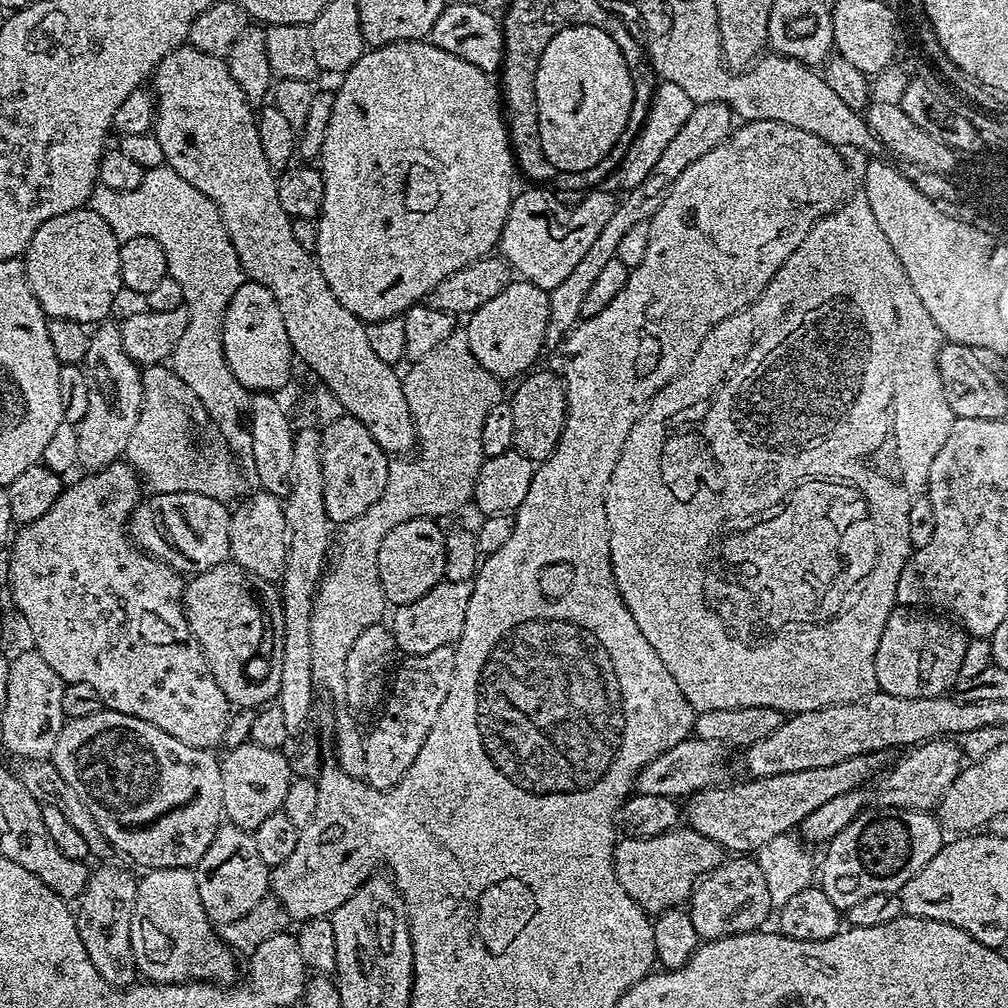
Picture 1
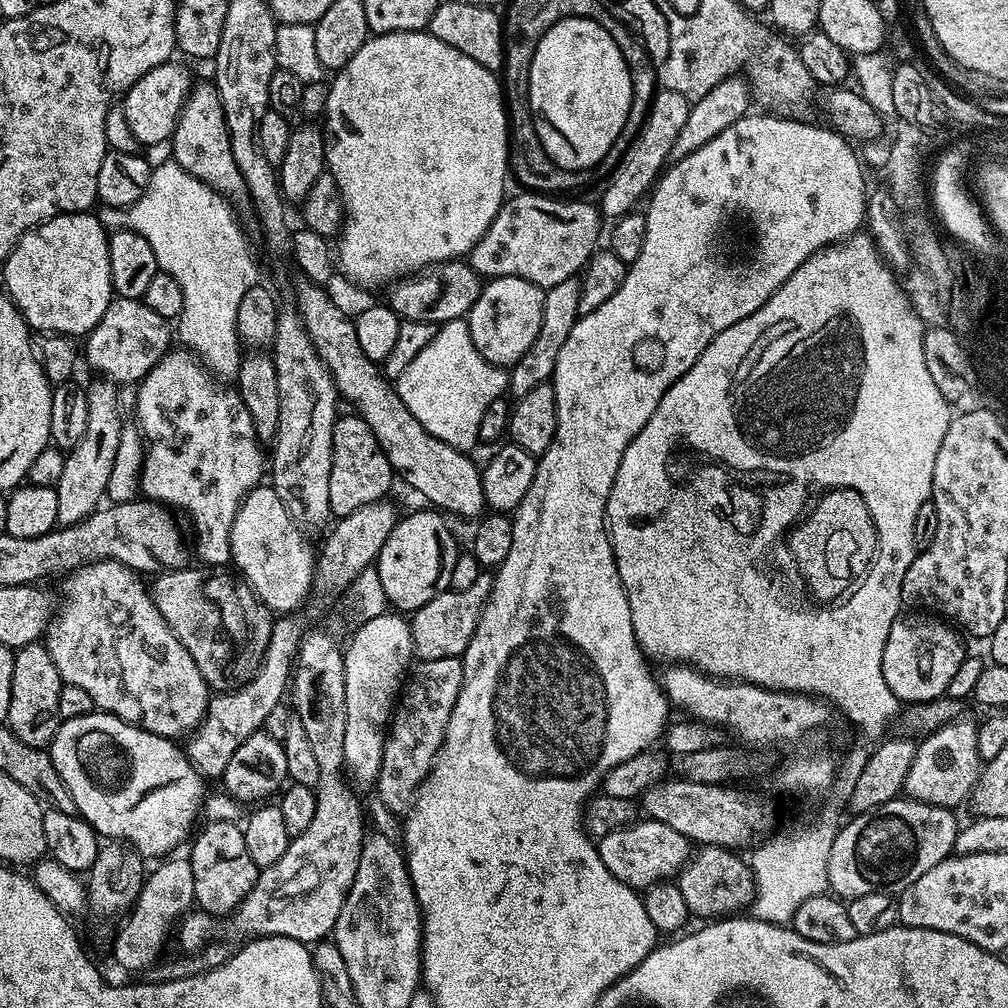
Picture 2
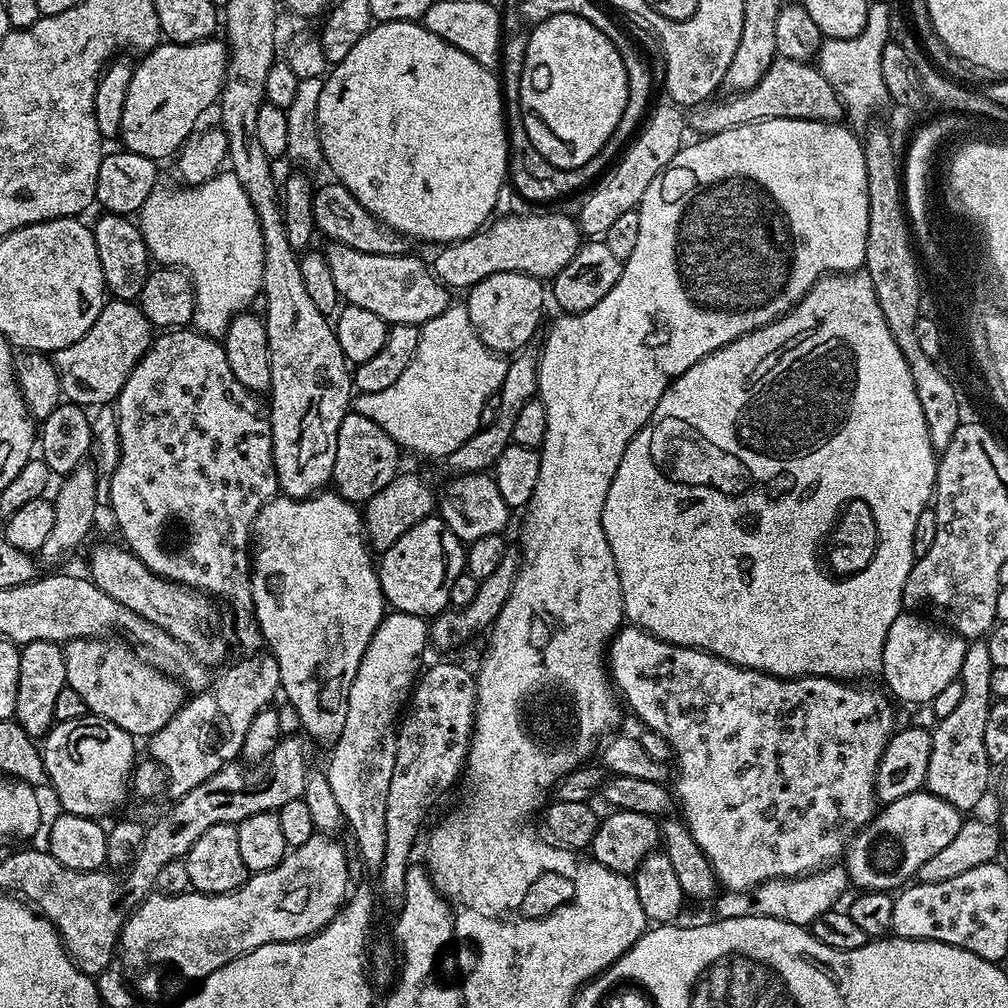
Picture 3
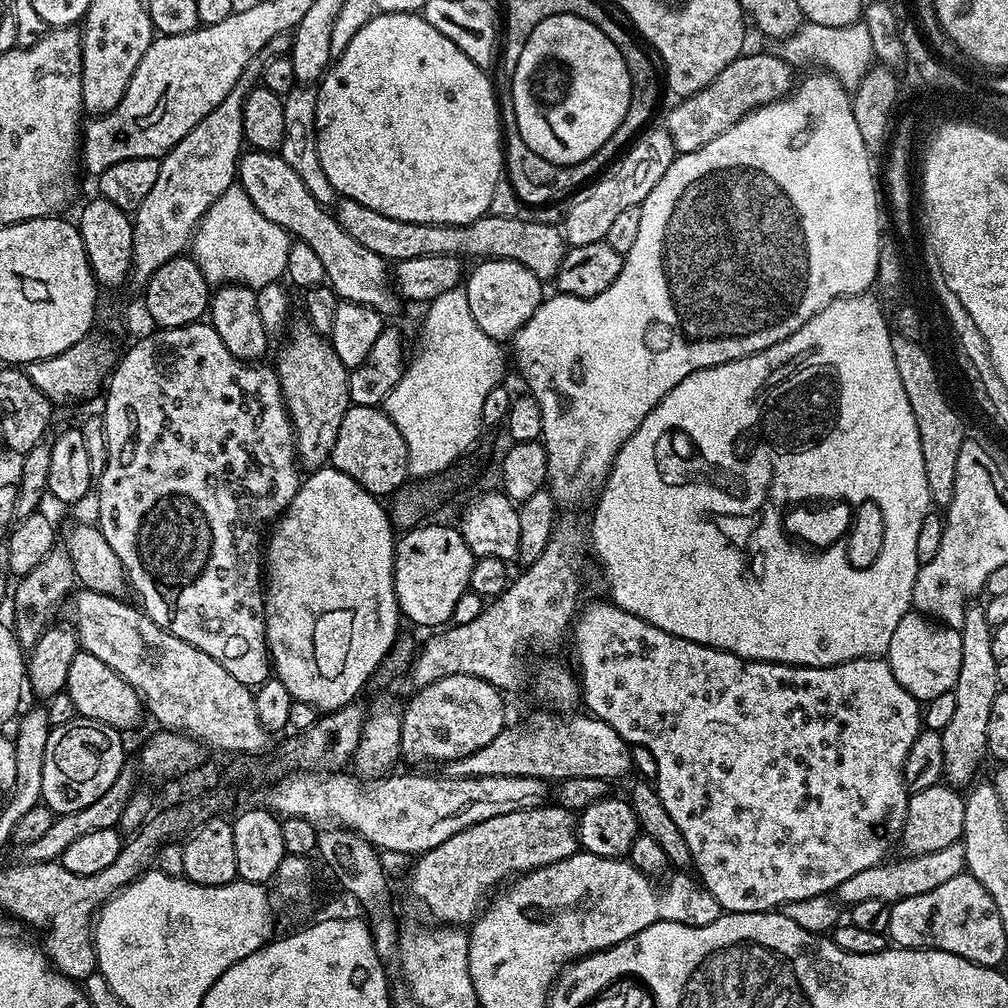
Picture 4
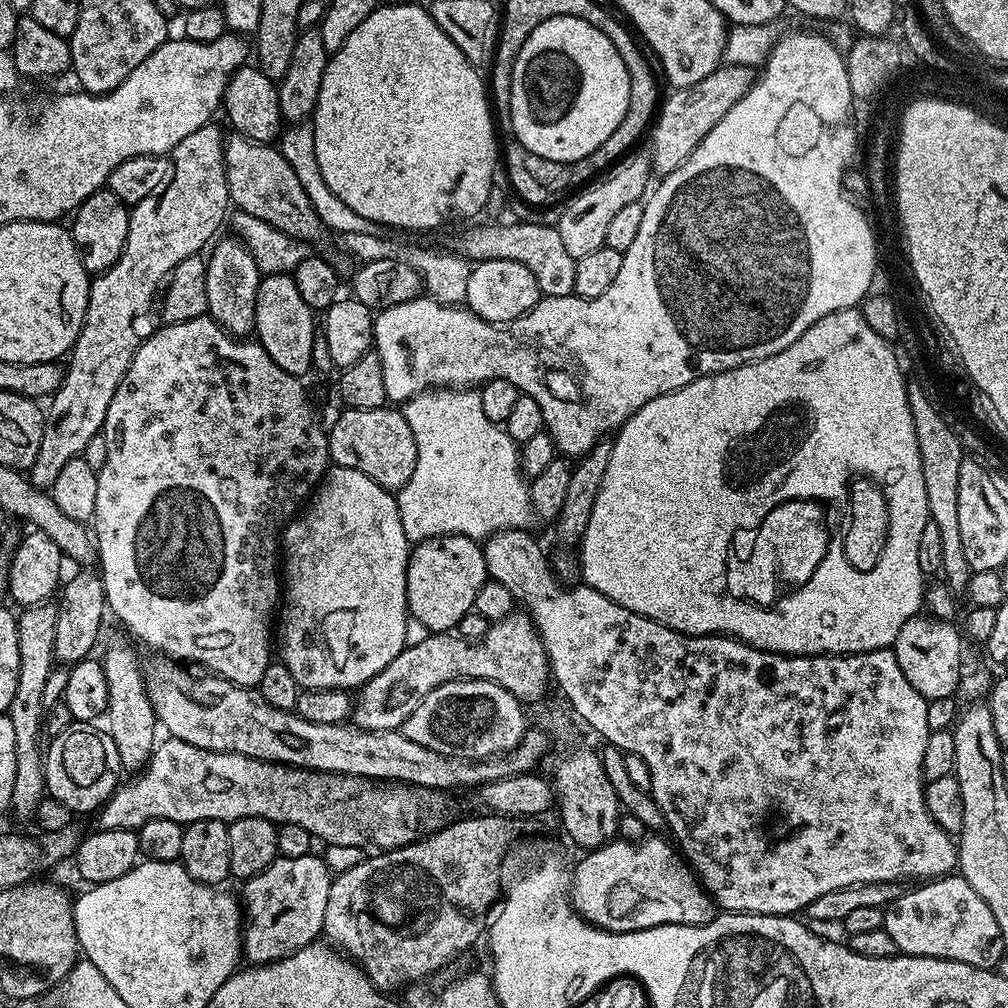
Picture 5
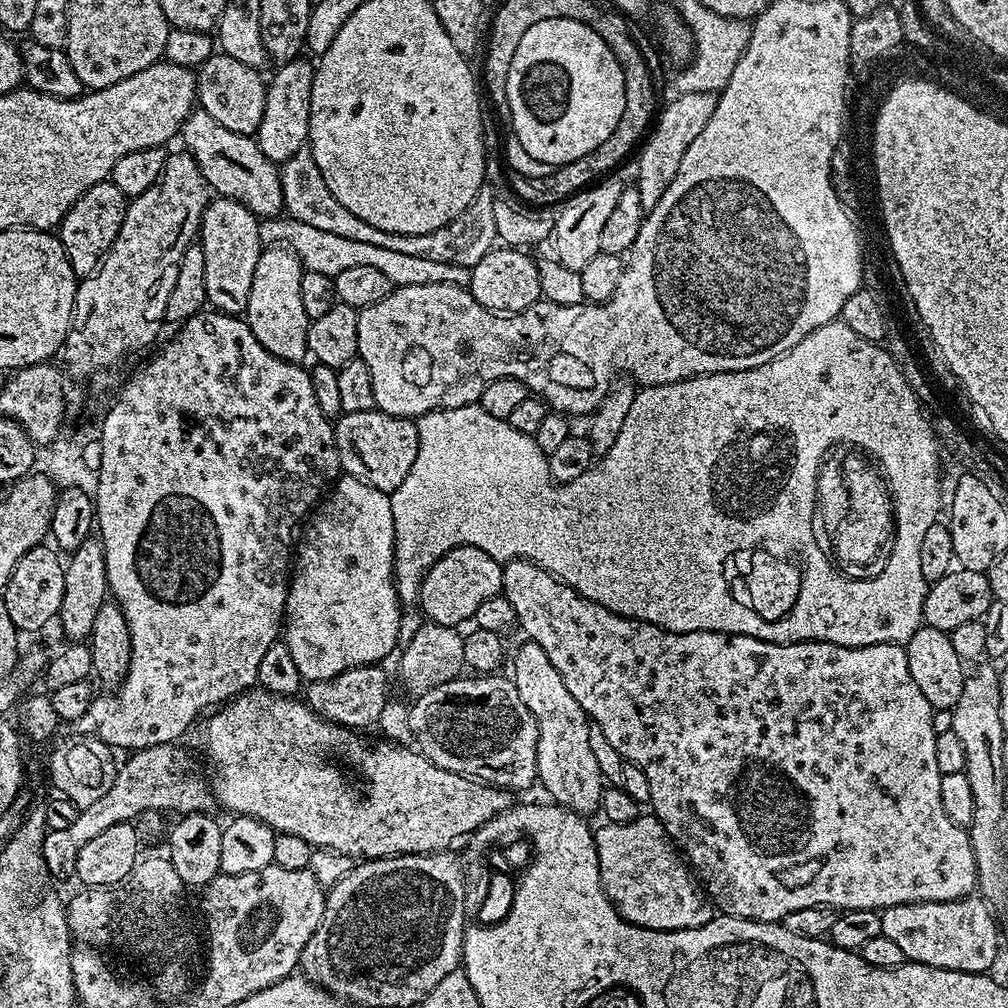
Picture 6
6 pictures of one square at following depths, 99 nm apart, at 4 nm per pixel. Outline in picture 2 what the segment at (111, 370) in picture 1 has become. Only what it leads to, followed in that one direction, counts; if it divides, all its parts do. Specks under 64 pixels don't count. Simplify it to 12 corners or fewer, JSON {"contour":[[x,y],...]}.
{"contour":[[111,380],[87,385],[86,434],[55,490],[61,527],[101,507],[126,427]]}

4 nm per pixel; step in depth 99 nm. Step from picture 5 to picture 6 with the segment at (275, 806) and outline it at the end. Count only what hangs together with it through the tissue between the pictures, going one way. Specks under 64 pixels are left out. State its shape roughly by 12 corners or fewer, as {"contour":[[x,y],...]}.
{"contour":[[179,743],[138,748],[110,790],[44,840],[75,865],[102,830],[140,812],[208,812],[207,775]]}

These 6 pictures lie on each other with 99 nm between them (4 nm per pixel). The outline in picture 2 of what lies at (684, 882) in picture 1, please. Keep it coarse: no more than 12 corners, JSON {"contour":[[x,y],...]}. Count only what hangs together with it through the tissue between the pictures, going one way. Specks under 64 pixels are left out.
{"contour":[[647,818],[599,837],[606,870],[637,890],[675,877],[690,841]]}

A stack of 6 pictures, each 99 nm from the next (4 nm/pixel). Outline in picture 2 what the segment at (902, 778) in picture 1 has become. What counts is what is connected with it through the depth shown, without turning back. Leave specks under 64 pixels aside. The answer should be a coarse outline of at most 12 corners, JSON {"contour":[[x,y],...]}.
{"contour":[[975,719],[916,745],[903,795],[959,809],[980,777]]}

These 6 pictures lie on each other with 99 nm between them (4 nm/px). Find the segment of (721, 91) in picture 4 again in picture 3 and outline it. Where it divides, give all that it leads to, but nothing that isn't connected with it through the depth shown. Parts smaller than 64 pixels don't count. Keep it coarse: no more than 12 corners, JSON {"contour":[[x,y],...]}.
{"contour":[[777,58],[756,86],[695,105],[701,137],[759,120],[836,122],[819,67]]}

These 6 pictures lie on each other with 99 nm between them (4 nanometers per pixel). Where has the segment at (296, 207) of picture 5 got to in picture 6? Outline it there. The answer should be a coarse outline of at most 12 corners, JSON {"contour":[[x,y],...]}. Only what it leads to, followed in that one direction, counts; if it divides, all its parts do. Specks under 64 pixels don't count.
{"contour":[[203,110],[182,129],[217,197],[284,212],[279,167]]}

